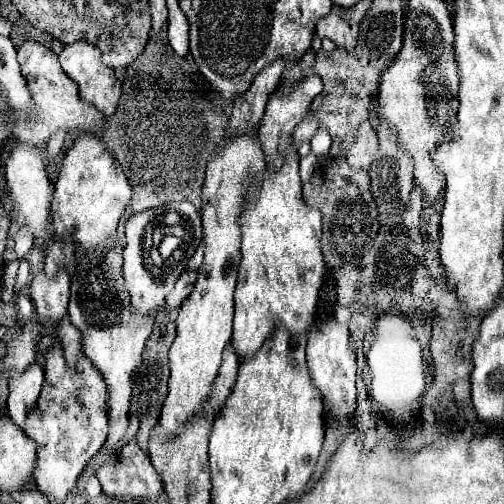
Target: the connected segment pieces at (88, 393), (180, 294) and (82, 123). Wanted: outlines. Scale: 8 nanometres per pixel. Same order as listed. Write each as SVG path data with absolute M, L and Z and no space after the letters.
M58 343L46 351L44 387L34 411L26 415L24 423L26 435L36 441L38 459L34 465L34 481L48 501L64 501L68 497L68 493L76 487L78 475L102 449L110 431L106 413L106 381L102 381L102 373L94 369L90 359L82 353L76 369L66 367L64 357L52 357L62 353L64 349Z
M182 273L180 279L176 281L176 287L174 287L172 295L168 295L166 305L168 305L170 309L178 309L180 303L192 293L194 283L196 283L196 273Z
M24 41L18 47L18 63L22 67L22 75L28 81L28 89L30 89L32 101L36 105L34 129L26 131L26 133L20 133L20 135L14 131L18 141L38 145L38 147L46 147L46 141L58 129L82 131L82 133L100 133L100 129L104 125L104 115L98 113L92 105L84 103L78 97L78 91L76 91L78 85L62 71L56 53L52 53L48 47L40 45L36 41Z

